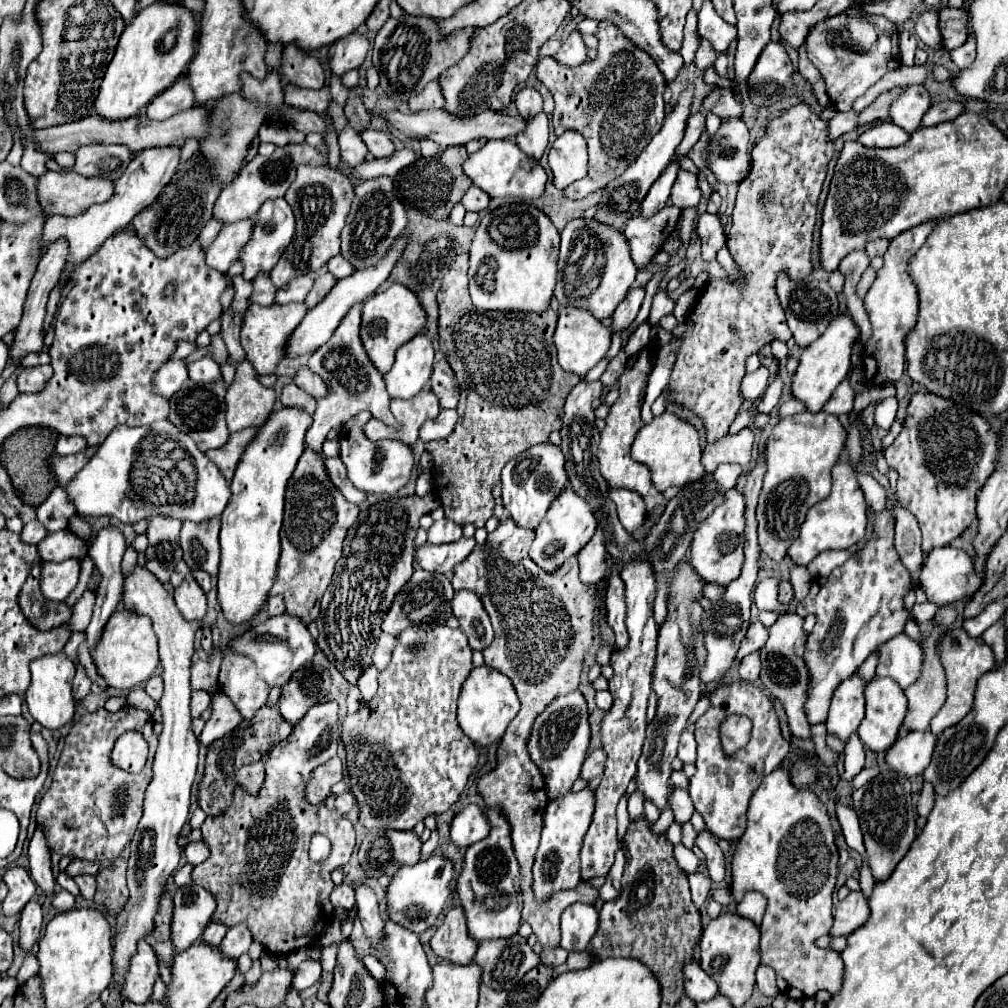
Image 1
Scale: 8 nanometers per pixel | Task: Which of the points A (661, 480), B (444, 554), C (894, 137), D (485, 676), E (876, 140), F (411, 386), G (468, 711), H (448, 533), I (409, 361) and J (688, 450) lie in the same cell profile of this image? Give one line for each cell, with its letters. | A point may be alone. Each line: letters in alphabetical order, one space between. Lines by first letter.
A J
B
C E
D G
F I
H

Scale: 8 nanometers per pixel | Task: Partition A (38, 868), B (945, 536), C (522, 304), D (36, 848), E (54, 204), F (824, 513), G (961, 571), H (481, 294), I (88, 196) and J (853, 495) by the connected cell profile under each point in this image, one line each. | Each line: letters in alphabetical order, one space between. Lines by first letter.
A D
B
C H
E I
F J
G

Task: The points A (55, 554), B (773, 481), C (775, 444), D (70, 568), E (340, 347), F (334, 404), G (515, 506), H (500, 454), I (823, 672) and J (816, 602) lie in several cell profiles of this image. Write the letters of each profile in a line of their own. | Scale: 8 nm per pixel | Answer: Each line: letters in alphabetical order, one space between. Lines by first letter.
A
B C
D
E F
G
H
I J

